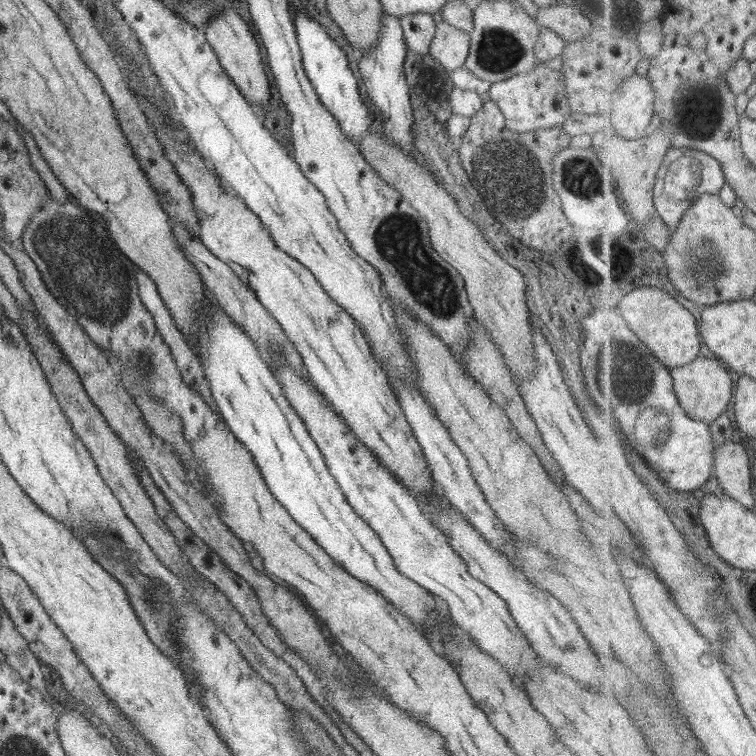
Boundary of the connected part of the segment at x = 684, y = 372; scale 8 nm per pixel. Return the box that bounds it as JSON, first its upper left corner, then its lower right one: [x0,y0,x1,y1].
[672,357,736,423]

